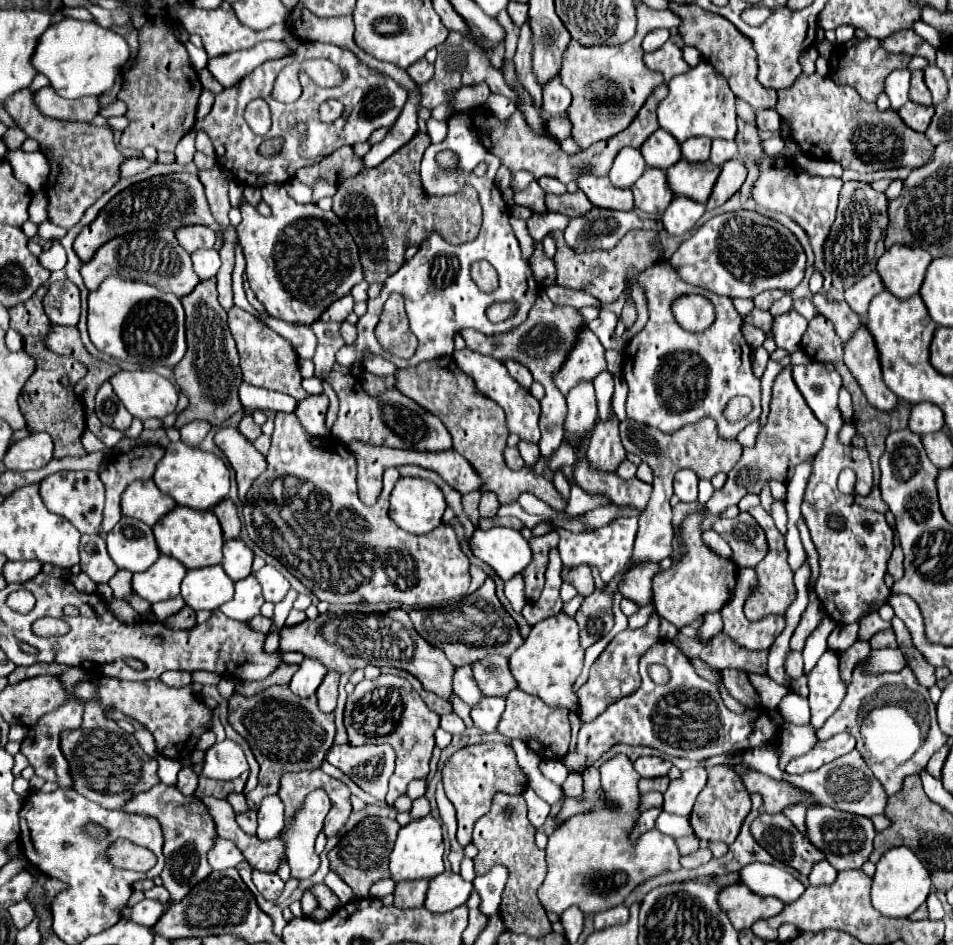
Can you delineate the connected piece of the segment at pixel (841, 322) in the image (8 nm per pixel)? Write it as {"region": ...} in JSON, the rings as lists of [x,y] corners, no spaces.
{"region":[[[816,294],[812,298],[816,310],[826,316],[832,324],[834,324],[834,330],[836,334],[840,336],[842,342],[848,342],[850,336],[864,324],[862,318],[850,310],[850,306],[846,302],[834,302],[834,300],[828,300],[826,296],[822,294]]]}

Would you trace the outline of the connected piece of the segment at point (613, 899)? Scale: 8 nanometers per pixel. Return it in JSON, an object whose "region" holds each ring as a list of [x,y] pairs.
{"region":[[[614,754],[610,760],[602,762],[598,770],[602,778],[602,788],[608,800],[618,804],[618,812],[594,808],[588,814],[576,814],[548,836],[546,846],[548,872],[546,880],[538,888],[538,900],[546,912],[562,914],[570,906],[578,906],[586,914],[608,910],[616,904],[622,904],[624,898],[650,876],[656,876],[664,870],[680,868],[680,854],[674,840],[658,832],[656,828],[642,834],[634,844],[630,844],[628,840],[628,832],[640,816],[638,812],[640,774],[636,774],[630,758],[626,758],[624,754]]]}

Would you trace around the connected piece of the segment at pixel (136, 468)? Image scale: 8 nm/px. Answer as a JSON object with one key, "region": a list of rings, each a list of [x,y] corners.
{"region":[[[134,446],[126,454],[118,454],[108,462],[106,470],[100,472],[100,478],[106,486],[106,508],[102,530],[110,532],[112,526],[122,518],[120,512],[120,494],[134,480],[148,480],[154,474],[158,460],[164,456],[162,446]]]}

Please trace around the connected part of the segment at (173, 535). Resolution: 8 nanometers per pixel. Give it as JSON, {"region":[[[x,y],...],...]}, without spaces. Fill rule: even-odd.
{"region":[[[176,506],[160,522],[156,522],[154,536],[156,536],[158,550],[164,556],[170,556],[170,558],[182,562],[188,570],[214,566],[214,564],[220,564],[220,560],[222,560],[222,544],[224,544],[222,528],[218,524],[218,518],[210,510],[200,512],[200,510]]]}

